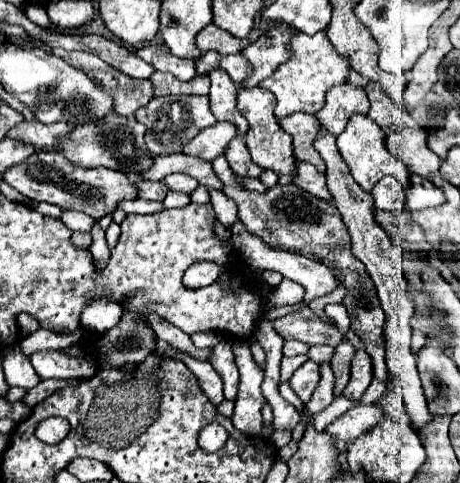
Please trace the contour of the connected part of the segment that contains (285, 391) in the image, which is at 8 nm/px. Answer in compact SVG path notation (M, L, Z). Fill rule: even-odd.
M289 382L280 383L278 386L279 394L289 402L289 404L293 404L299 412L301 412L301 402L299 402L299 398L293 394L293 390L291 390L291 386L289 385Z

